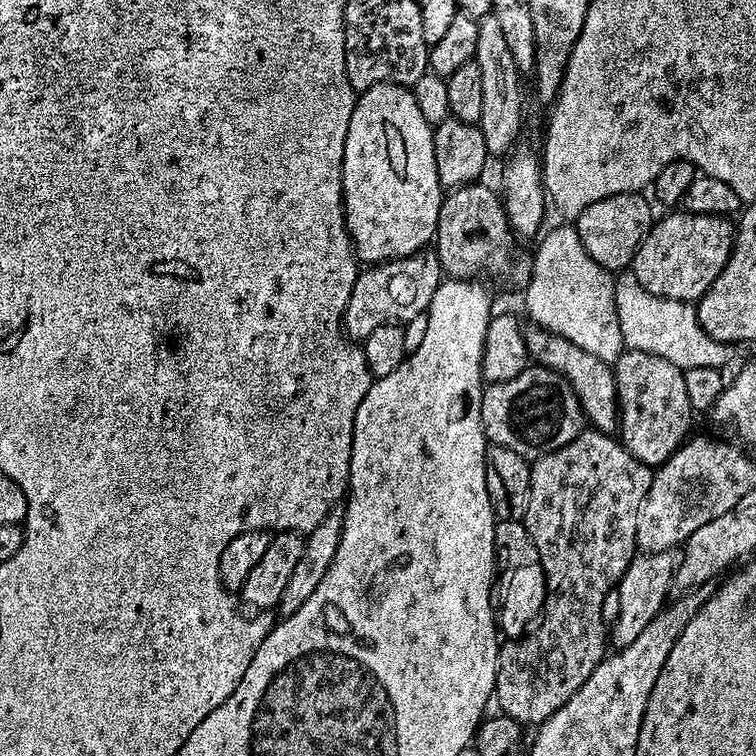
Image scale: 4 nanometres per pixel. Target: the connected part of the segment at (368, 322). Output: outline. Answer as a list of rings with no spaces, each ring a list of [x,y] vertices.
[[[432,250],[416,252],[401,260],[388,260],[385,264],[365,267],[356,277],[350,302],[346,302],[342,327],[347,339],[363,342],[378,326],[418,318],[418,314],[427,312],[441,283],[440,263]]]

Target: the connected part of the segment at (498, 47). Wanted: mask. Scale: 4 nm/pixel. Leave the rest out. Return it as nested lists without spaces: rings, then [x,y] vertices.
[[[494,15],[479,19],[476,61],[481,67],[482,107],[478,125],[483,132],[486,148],[491,157],[503,157],[516,145],[515,142],[522,128],[522,73],[517,70],[510,46],[507,45],[501,26]]]

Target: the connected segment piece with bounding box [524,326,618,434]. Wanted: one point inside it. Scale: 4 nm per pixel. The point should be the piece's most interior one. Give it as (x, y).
(594, 382)

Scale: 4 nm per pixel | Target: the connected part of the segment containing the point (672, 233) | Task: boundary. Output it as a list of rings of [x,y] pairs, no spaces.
[[[672,212],[653,223],[652,229],[638,246],[630,271],[650,294],[664,299],[699,301],[710,290],[714,278],[722,274],[732,253],[734,224],[727,216]]]

